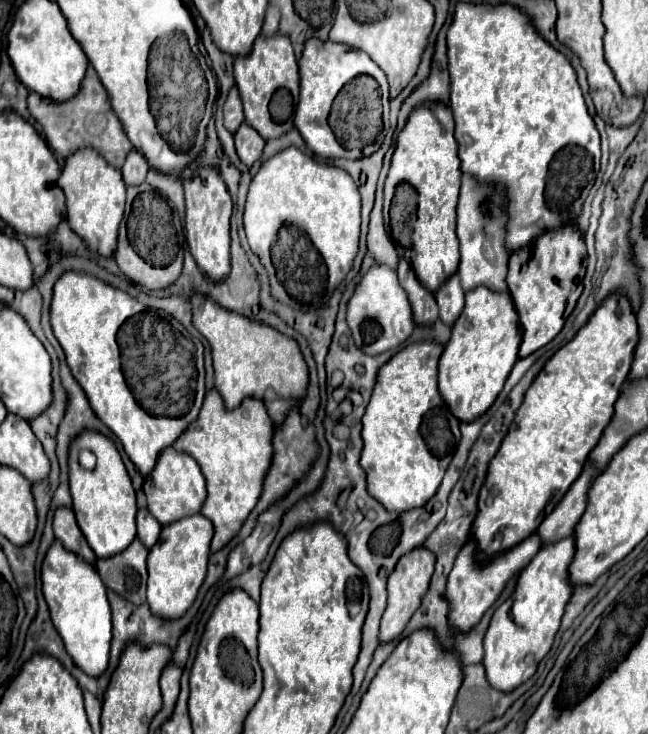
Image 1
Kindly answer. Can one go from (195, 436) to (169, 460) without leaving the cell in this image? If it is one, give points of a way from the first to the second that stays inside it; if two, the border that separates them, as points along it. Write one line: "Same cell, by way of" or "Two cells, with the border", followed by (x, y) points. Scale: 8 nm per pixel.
Two cells, with the border (173, 446), (178, 453), (186, 454), (192, 457), (193, 460), (196, 460), (206, 478), (207, 497), (200, 514)

